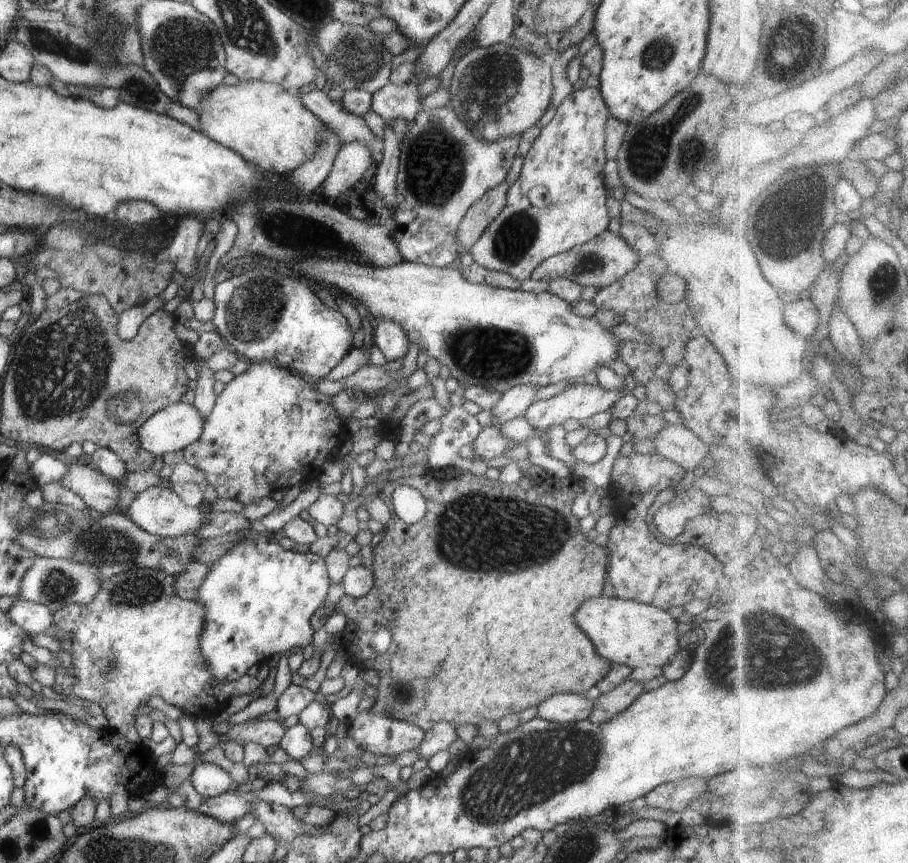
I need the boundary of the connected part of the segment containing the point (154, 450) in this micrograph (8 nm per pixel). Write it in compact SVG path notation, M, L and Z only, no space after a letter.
M180 401L153 414L137 430L140 446L156 456L184 450L200 438L204 428L202 414L194 404Z

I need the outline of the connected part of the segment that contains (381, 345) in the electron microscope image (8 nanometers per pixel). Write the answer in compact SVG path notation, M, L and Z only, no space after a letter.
M394 320L378 322L378 326L374 328L373 343L388 362L404 358L411 345L404 328L400 328L400 324L396 324Z

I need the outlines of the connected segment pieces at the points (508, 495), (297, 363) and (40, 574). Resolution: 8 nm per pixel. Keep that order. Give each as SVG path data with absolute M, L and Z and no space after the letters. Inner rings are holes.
M436 469L418 476L398 478L388 482L377 496L391 509L391 518L384 525L383 539L374 548L372 572L375 576L374 586L366 596L358 599L348 597L346 594L336 602L336 608L328 614L324 612L324 604L316 610L310 624L315 632L324 627L326 620L335 613L343 613L346 624L356 624L356 644L348 648L350 660L360 661L364 670L375 670L380 678L377 693L374 696L374 704L368 710L372 714L386 714L394 720L401 720L408 724L418 726L424 732L432 728L437 722L446 721L459 726L461 724L480 724L483 720L498 722L508 714L521 713L524 708L538 706L546 698L560 693L584 693L595 684L598 684L608 674L611 663L600 656L592 641L576 624L574 614L584 600L596 598L602 594L602 588L606 584L606 570L608 564L608 552L604 546L598 546L590 542L589 535L580 532L578 524L580 519L572 514L574 498L584 492L584 484L581 479L574 476L566 476L566 479L547 478L541 484L533 484L528 489L523 489L518 484L502 484L499 479L492 480L485 475L476 475L462 469ZM397 486L410 486L418 490L426 500L427 512L424 518L416 524L404 524L394 512L391 496ZM380 629L387 629L392 634L391 644L387 652L380 653L370 646L370 640Z
M256 266L218 283L211 322L228 347L248 362L266 360L314 382L325 380L326 374L353 348L352 330L340 311L325 306L312 292L312 284L304 278L288 276L288 270L284 272Z
M38 557L32 568L24 574L20 584L20 599L32 601L42 606L46 605L50 610L56 611L70 603L90 604L96 594L100 592L100 570L90 564L80 564L72 559L53 559L50 557Z

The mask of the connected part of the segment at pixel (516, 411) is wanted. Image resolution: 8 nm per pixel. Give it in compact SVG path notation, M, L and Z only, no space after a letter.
M526 384L526 386L515 386L508 392L502 393L498 404L494 404L490 408L492 414L490 426L498 428L506 420L523 416L527 412L527 408L534 402L534 396L540 387L534 386L534 384Z

